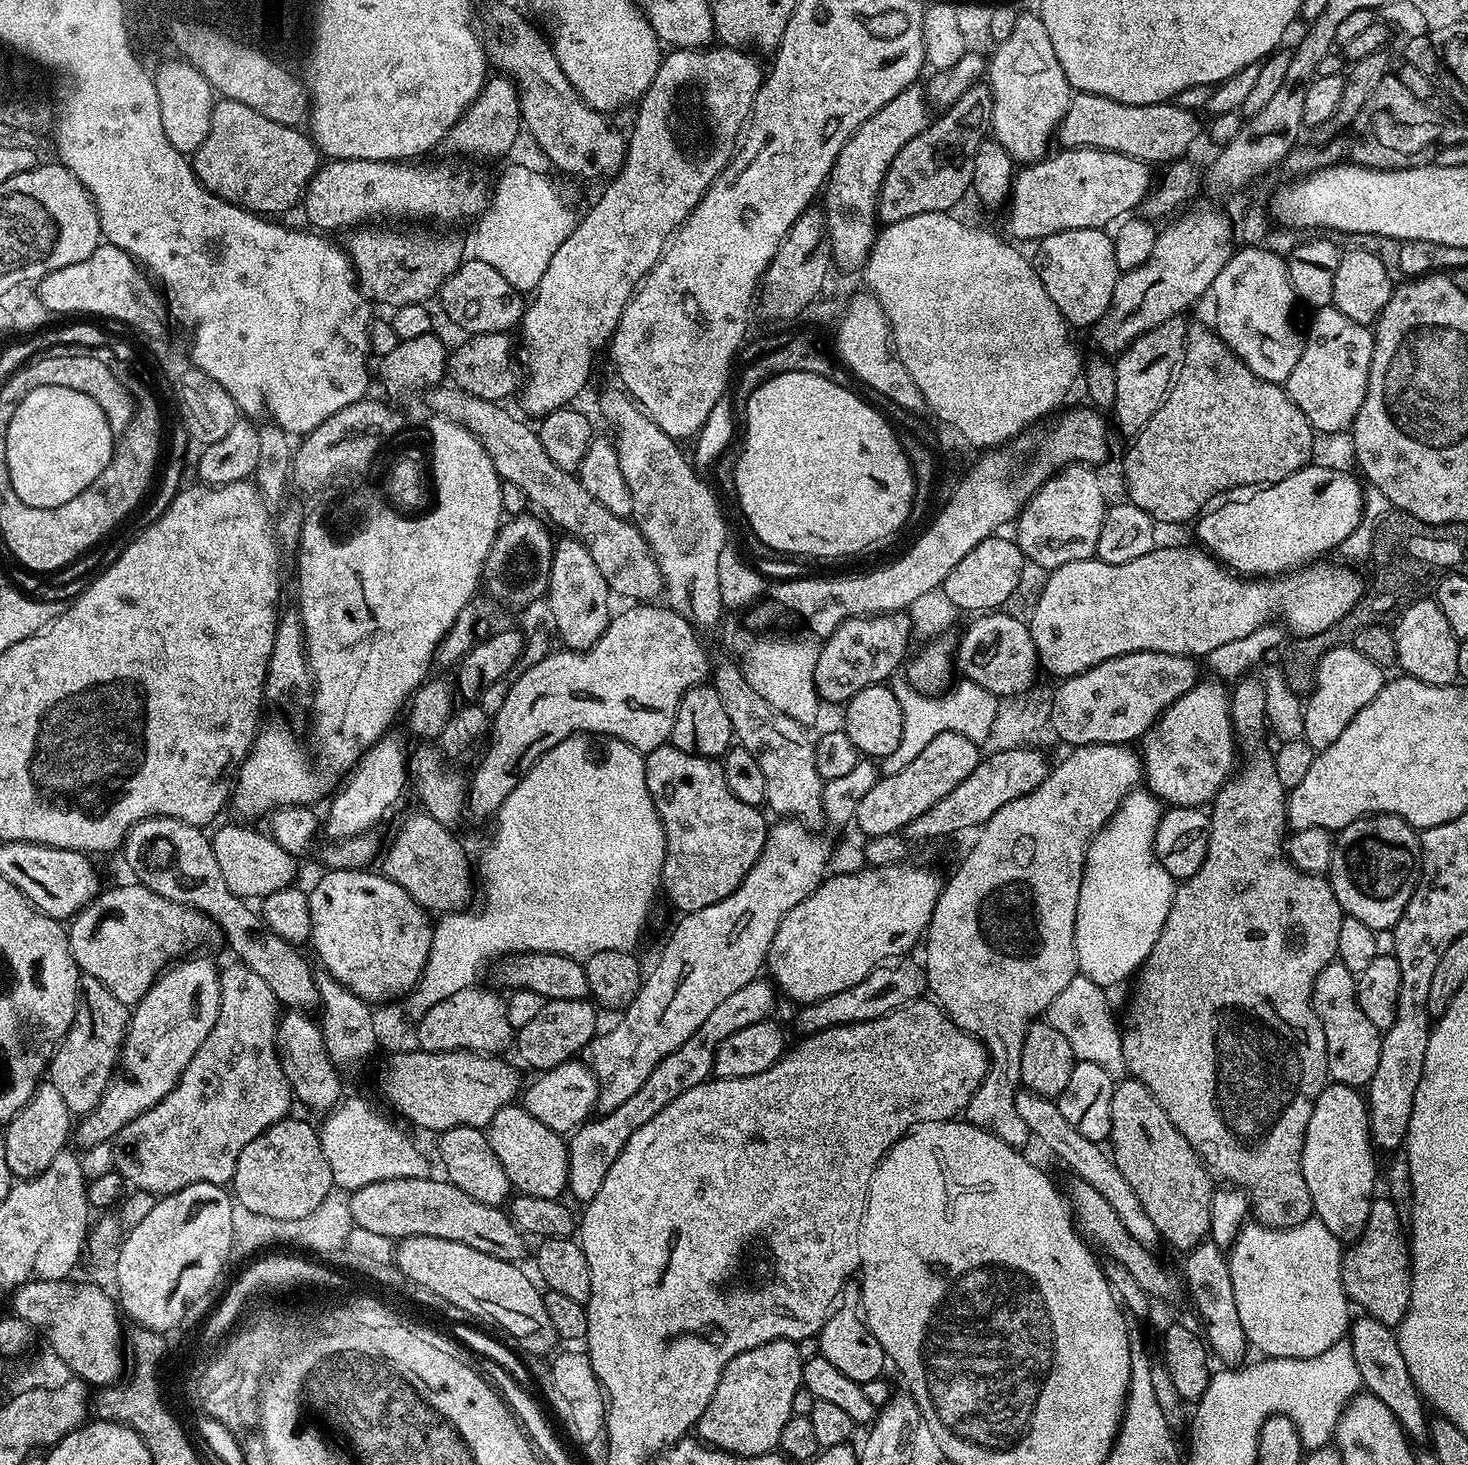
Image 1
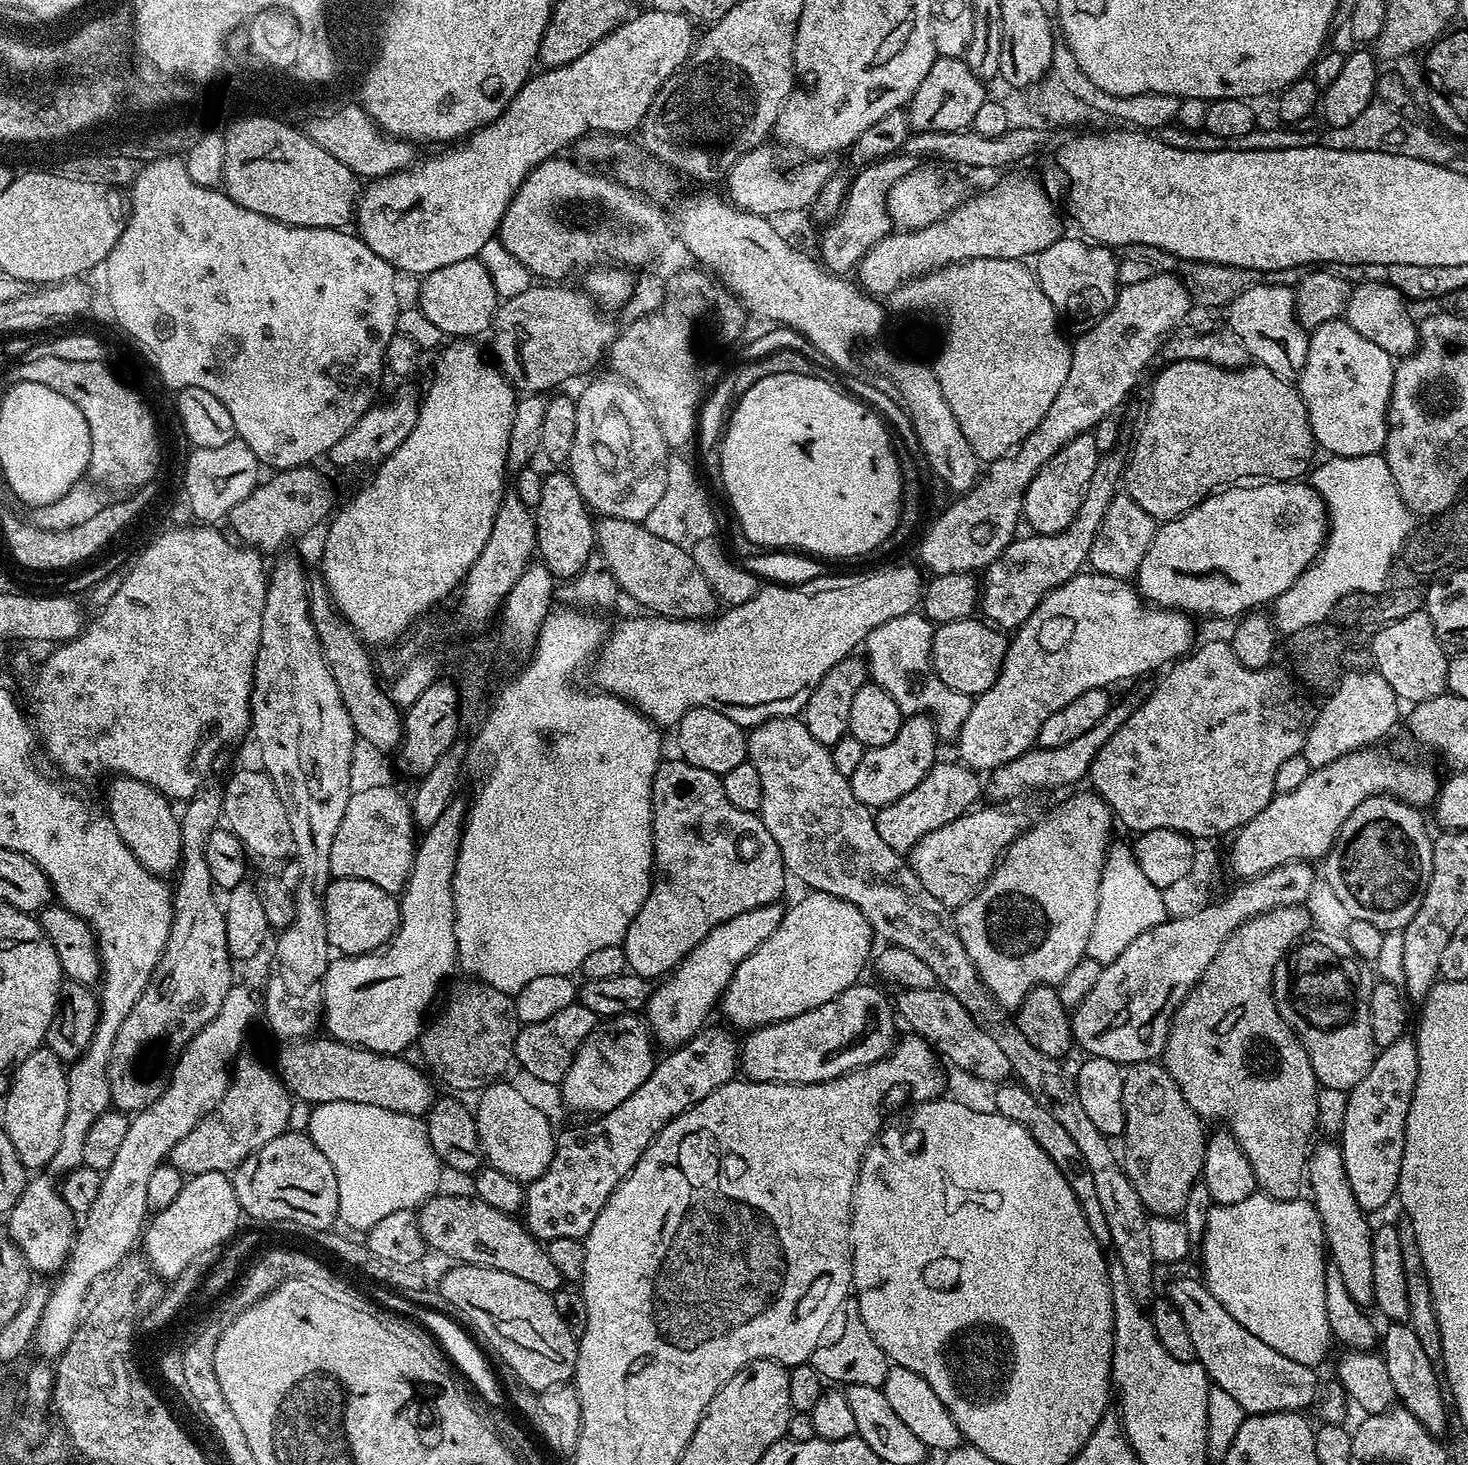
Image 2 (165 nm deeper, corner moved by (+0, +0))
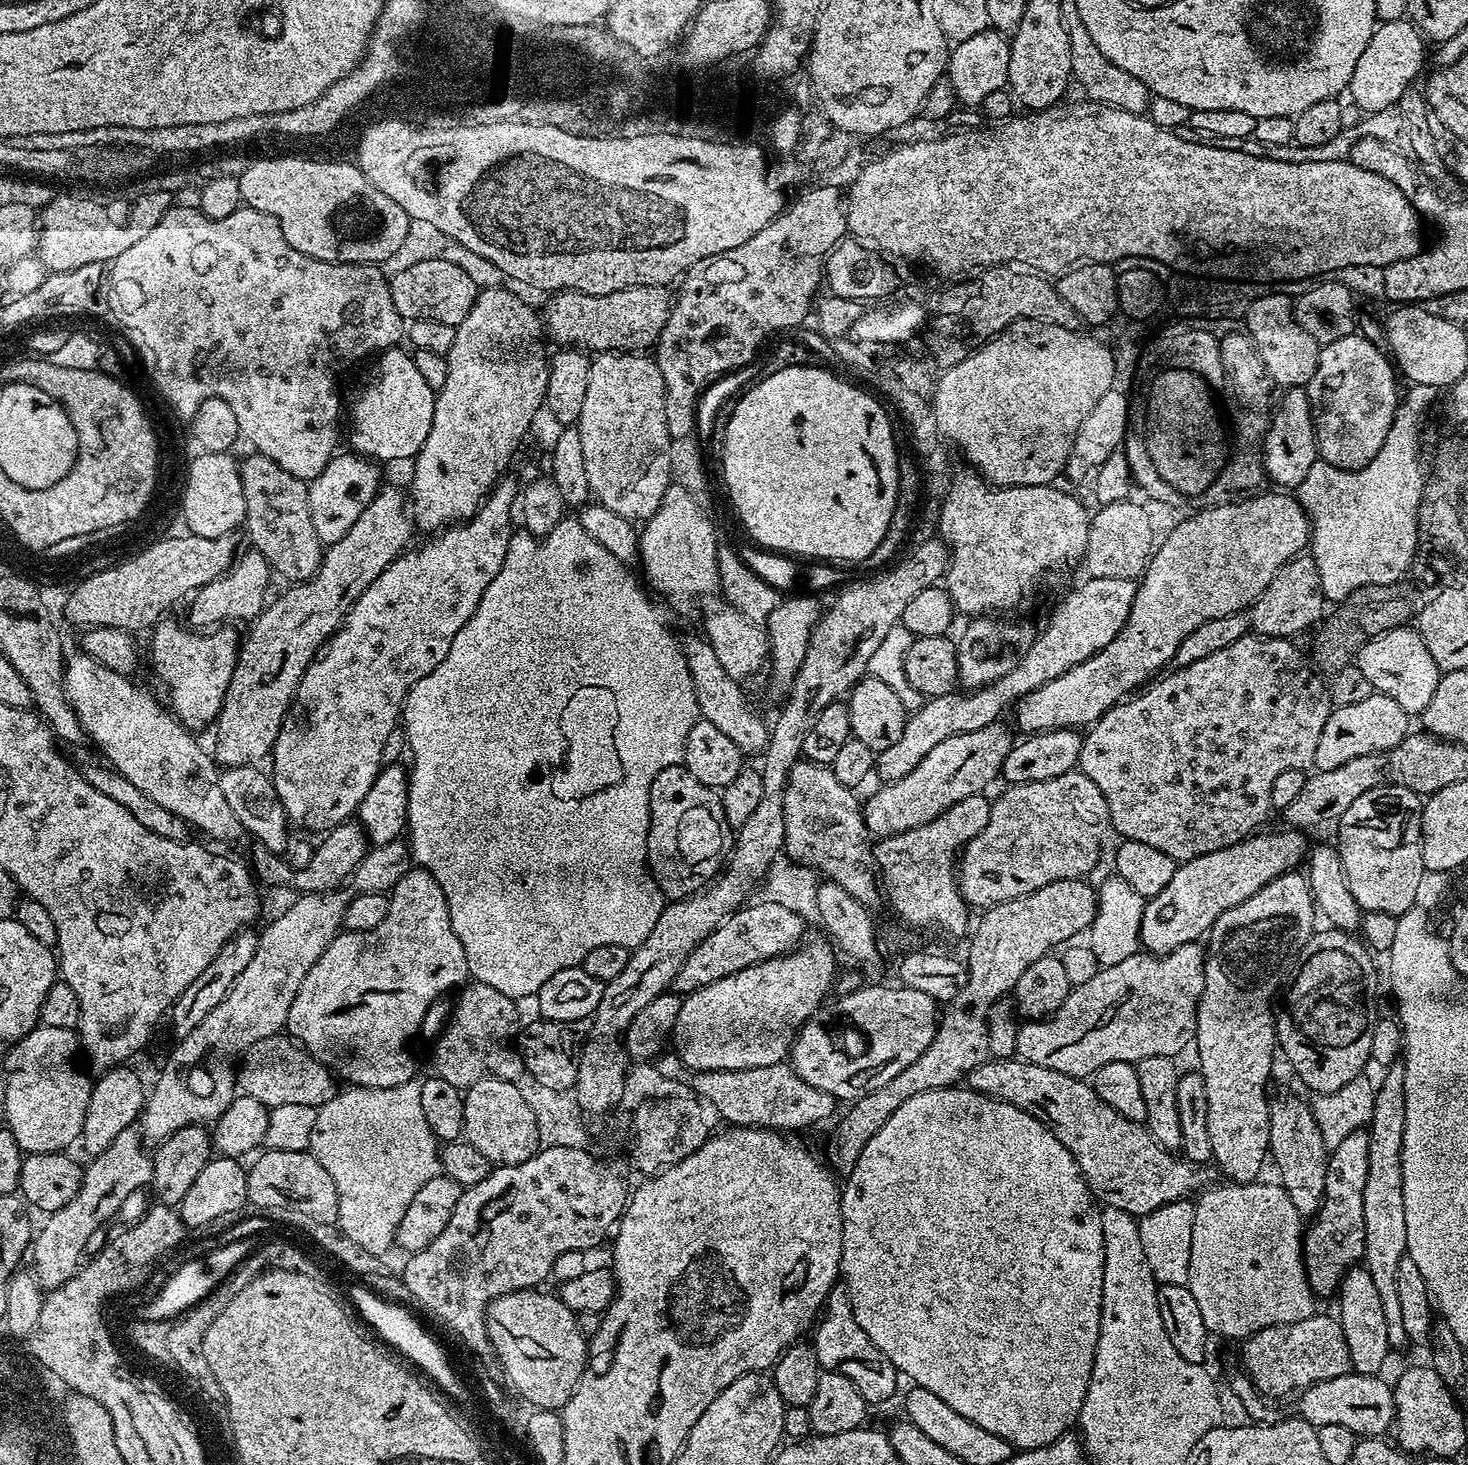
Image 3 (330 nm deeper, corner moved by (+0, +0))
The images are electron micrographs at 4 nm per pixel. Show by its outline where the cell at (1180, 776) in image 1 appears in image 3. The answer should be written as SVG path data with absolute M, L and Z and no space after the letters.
M1249 634L1238 638L1238 642L1217 650L1207 658L1190 662L1190 666L1185 668L1176 668L1169 676L1161 675L1157 684L1149 683L1139 694L1106 710L1106 714L1102 714L1102 718L1098 718L1083 733L1078 768L1086 778L1090 778L1090 782L1094 782L1094 786L1098 786L1098 790L1102 790L1102 798L1106 798L1108 807L1108 819L1114 832L1117 832L1117 837L1146 842L1146 846L1154 846L1154 850L1162 850L1162 854L1170 854L1170 858L1183 862L1202 854L1210 854L1214 850L1222 850L1226 846L1234 846L1239 840L1253 835L1263 825L1260 823L1267 818L1268 812L1273 811L1270 790L1274 790L1278 774L1283 774L1286 770L1308 770L1313 767L1314 753L1318 751L1318 738L1322 738L1322 730L1334 707L1332 699L1328 697L1325 677L1311 663L1304 664L1303 654L1292 644L1295 643L1291 639L1279 636Z

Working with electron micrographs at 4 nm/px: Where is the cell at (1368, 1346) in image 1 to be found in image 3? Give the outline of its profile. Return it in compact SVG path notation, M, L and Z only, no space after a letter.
M1280 1096L1271 1101L1271 1106L1268 1146L1271 1163L1280 1167L1278 1183L1290 1194L1290 1202L1294 1202L1294 1210L1301 1218L1315 1217L1324 1201L1329 1150L1319 1133L1311 1103L1296 1096Z

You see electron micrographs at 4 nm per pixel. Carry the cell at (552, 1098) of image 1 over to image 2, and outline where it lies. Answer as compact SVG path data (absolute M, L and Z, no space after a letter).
M639 1015L614 1016L597 1023L596 1029L576 1051L574 1062L570 1062L570 1070L566 1070L559 1085L558 1091L565 1106L576 1112L603 1114L626 1102L626 1098L650 1078L656 1066L657 1057L652 1056L652 1044L654 1037L647 1019Z

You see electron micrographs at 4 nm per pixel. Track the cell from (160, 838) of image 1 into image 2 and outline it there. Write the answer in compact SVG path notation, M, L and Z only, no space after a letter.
M112 776L108 784L108 808L114 830L126 842L126 846L156 876L163 877L164 872L175 873L180 867L180 821L177 809L155 788L138 778Z

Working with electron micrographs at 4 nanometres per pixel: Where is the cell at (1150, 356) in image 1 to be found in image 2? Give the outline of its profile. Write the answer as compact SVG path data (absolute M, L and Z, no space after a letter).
M1120 450L1103 453L1096 461L1094 474L1090 474L1090 482L1086 486L1082 506L1078 506L1078 514L1074 518L1074 522L1070 522L1070 526L1066 526L1066 530L1045 536L1039 534L1021 535L1019 538L1011 540L1006 546L1006 550L1002 550L1002 554L998 554L998 558L983 573L984 580L982 576L982 591L978 608L981 613L984 611L982 616L987 623L1001 630L1015 630L1022 627L1026 618L1030 618L1030 614L1034 614L1038 602L1042 602L1042 598L1046 598L1046 594L1050 594L1050 590L1062 586L1067 580L1077 576L1088 564L1090 546L1094 546L1098 526L1102 526L1102 518L1106 518L1106 510L1110 510L1110 502L1114 502L1114 498L1118 495L1118 489L1124 479L1125 467L1125 453L1124 456Z

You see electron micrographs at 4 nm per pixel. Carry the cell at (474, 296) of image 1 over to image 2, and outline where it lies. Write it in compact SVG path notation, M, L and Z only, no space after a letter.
M478 259L453 262L451 266L442 266L442 270L434 270L419 281L420 300L418 306L438 330L444 332L448 338L476 338L479 332L487 333L496 317L498 297L494 290L494 282L490 282L490 274L486 274L486 266Z

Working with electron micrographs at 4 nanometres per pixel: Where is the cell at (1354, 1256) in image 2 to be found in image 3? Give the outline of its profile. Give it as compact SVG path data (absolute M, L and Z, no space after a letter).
M1363 1266L1349 1268L1338 1289L1340 1296L1340 1312L1338 1319L1342 1332L1346 1336L1347 1349L1352 1359L1351 1371L1360 1372L1363 1376L1375 1376L1380 1367L1388 1360L1388 1327L1386 1313L1382 1310L1382 1294L1378 1294L1374 1286L1374 1278L1370 1278L1368 1269Z

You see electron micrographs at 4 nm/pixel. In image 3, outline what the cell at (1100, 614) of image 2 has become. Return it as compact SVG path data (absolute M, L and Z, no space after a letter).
M1004 722L982 726L970 734L954 734L946 742L938 742L910 774L881 783L880 789L862 804L864 821L873 837L883 838L912 830L942 814L962 798L981 795L995 776L1001 775L1006 754L1010 754L1013 729Z

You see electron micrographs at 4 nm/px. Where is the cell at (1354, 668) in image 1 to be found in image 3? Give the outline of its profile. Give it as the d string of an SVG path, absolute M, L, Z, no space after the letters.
M1373 691L1370 698L1362 698L1362 702L1333 707L1322 730L1322 738L1318 738L1318 751L1314 753L1315 771L1334 770L1334 766L1342 766L1342 762L1350 762L1350 758L1362 758L1362 754L1385 752L1398 746L1398 742L1402 742L1410 731L1408 720L1409 712L1402 710L1394 698L1377 691Z

